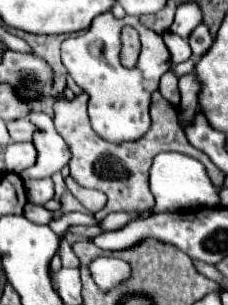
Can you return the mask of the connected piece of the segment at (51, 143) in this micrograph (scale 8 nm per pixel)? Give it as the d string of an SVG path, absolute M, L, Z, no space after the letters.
M31 112L29 114L31 124L37 126L33 132L33 144L37 148L37 162L21 172L21 178L35 178L35 174L41 174L37 178L49 178L53 172L61 170L71 154L65 144L65 140L59 136L59 132L53 126L53 118L43 112Z

